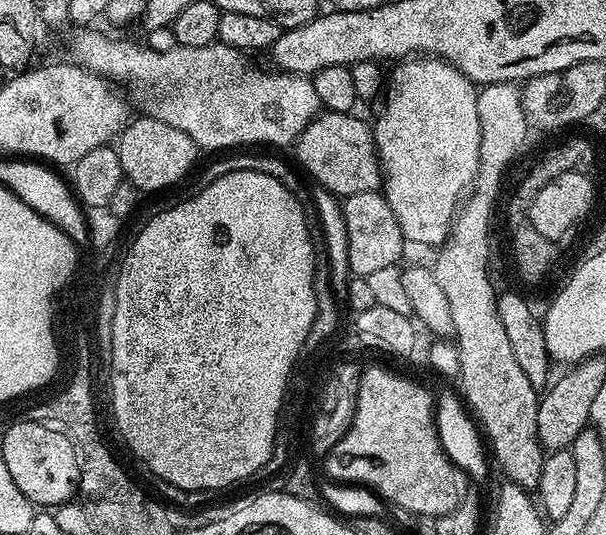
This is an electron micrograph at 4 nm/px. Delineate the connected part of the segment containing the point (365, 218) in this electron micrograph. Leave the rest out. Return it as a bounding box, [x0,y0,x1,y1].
[341,191,404,277]

